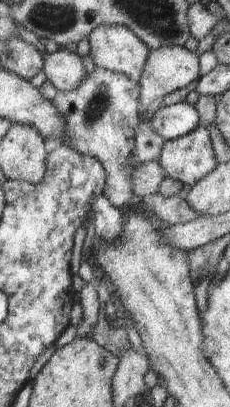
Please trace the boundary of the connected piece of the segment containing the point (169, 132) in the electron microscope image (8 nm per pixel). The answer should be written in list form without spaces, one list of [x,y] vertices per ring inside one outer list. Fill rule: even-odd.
[[[176,103],[160,107],[150,119],[150,123],[152,129],[168,142],[194,131],[200,124],[200,117],[190,103]]]

